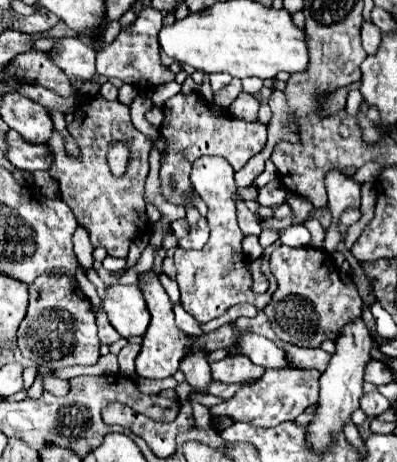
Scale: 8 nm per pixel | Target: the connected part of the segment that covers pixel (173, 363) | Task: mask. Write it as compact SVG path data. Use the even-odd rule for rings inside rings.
M149 269L149 271L143 271L139 273L137 277L137 285L147 301L147 307L149 307L149 313L151 313L151 323L149 323L149 329L147 333L143 335L143 343L141 343L141 351L135 359L135 371L141 375L141 377L147 377L147 379L165 379L165 377L171 377L179 371L179 365L181 365L181 359L185 359L185 355L193 353L193 351L201 351L201 353L211 353L215 349L227 349L235 343L235 339L239 337L241 329L237 329L235 325L223 325L207 335L199 335L199 337L191 337L183 331L179 331L175 327L175 317L173 317L173 303L169 299L169 295L165 293L163 285L159 283L159 275Z

